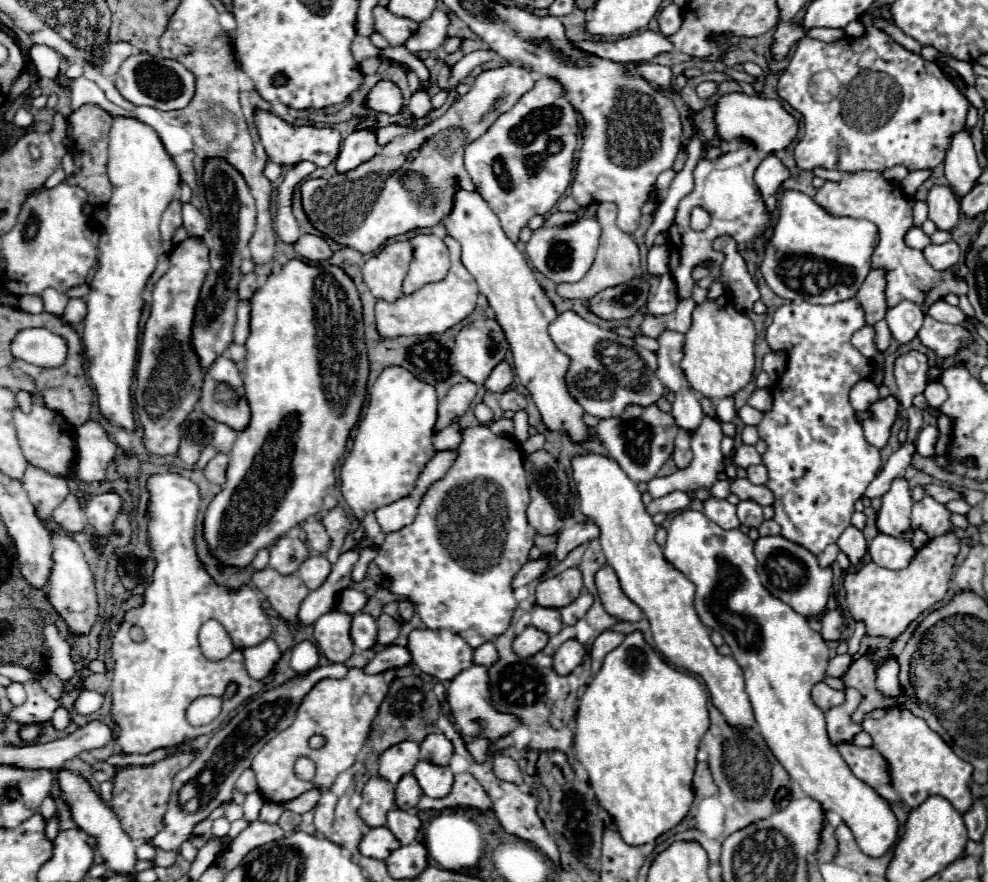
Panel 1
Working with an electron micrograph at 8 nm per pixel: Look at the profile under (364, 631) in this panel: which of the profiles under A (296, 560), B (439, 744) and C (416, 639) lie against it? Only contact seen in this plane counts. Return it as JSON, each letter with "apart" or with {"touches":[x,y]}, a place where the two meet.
{"A":"apart","B":"apart","C":"apart"}

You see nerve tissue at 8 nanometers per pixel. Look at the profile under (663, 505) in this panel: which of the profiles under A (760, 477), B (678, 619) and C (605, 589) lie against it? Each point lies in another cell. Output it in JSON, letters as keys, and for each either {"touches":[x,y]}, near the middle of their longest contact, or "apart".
{"A":"apart","B":{"touches":[647,511]},"C":"apart"}

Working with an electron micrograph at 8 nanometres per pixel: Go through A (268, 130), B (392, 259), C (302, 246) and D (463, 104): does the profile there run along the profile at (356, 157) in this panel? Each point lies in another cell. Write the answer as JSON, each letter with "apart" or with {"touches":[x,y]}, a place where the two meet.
{"A":{"touches":[339,151]},"B":"apart","C":"apart","D":{"touches":[360,163]}}

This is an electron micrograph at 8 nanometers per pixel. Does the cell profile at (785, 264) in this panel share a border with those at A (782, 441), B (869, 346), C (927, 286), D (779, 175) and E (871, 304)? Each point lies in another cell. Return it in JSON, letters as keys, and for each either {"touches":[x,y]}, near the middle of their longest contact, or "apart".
{"A":{"touches":[822,304]},"B":"apart","C":{"touches":[853,218]},"D":{"touches":[778,200]},"E":{"touches":[862,283]}}

